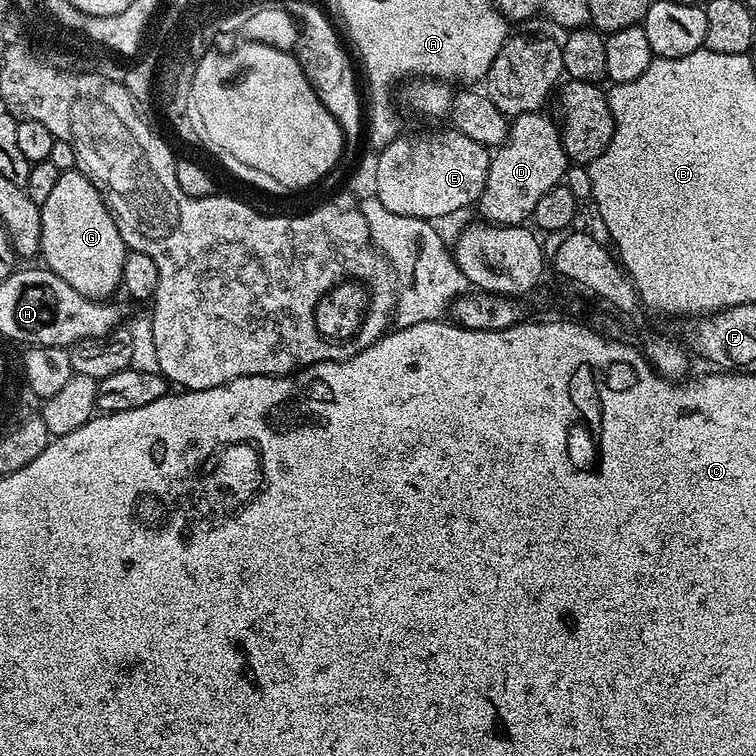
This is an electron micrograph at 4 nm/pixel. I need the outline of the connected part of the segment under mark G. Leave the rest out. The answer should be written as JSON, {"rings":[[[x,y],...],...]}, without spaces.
{"rings":[[[73,170],[61,172],[50,198],[40,205],[40,221],[42,222],[42,234],[40,235],[39,255],[44,256],[43,267],[50,269],[62,282],[74,286],[78,294],[82,294],[87,300],[107,301],[121,287],[122,266],[126,249],[122,234],[118,234],[118,226],[114,222],[112,213],[104,202],[101,189],[97,188],[83,172]]]}

